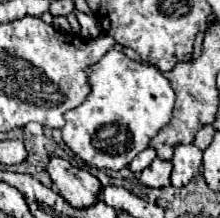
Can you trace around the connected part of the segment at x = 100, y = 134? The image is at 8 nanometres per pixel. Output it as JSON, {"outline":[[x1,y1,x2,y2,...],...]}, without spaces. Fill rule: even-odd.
{"outline":[[110,49,86,73,92,87,90,97,78,109,66,113,62,139,84,163,118,171,148,147,158,129,168,125,174,109,174,91,156,67,144,67,118,49]]}

